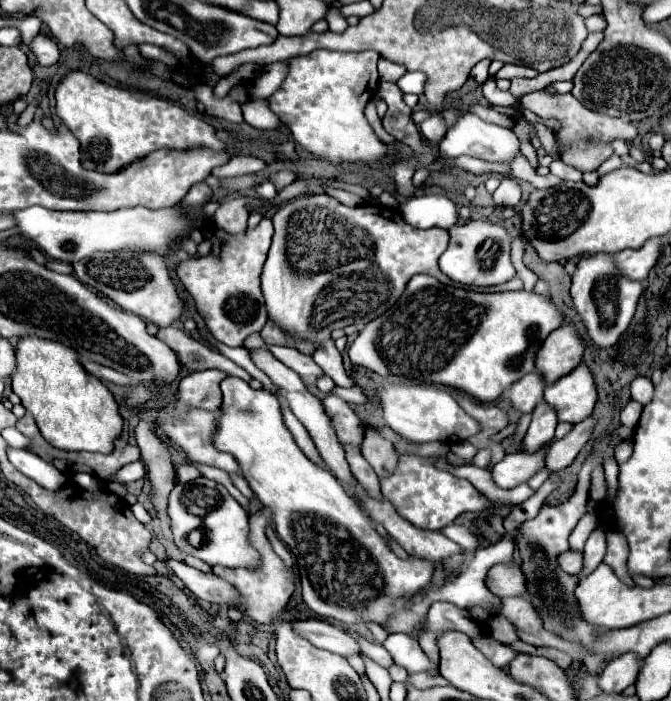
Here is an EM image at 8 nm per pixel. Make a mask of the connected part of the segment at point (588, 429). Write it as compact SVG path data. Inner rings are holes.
M587 416L583 422L573 424L573 430L565 438L553 440L549 444L547 458L545 458L547 460L547 470L557 472L557 470L567 468L575 460L579 450L585 446L585 442L591 438L593 428L595 428L595 418Z

